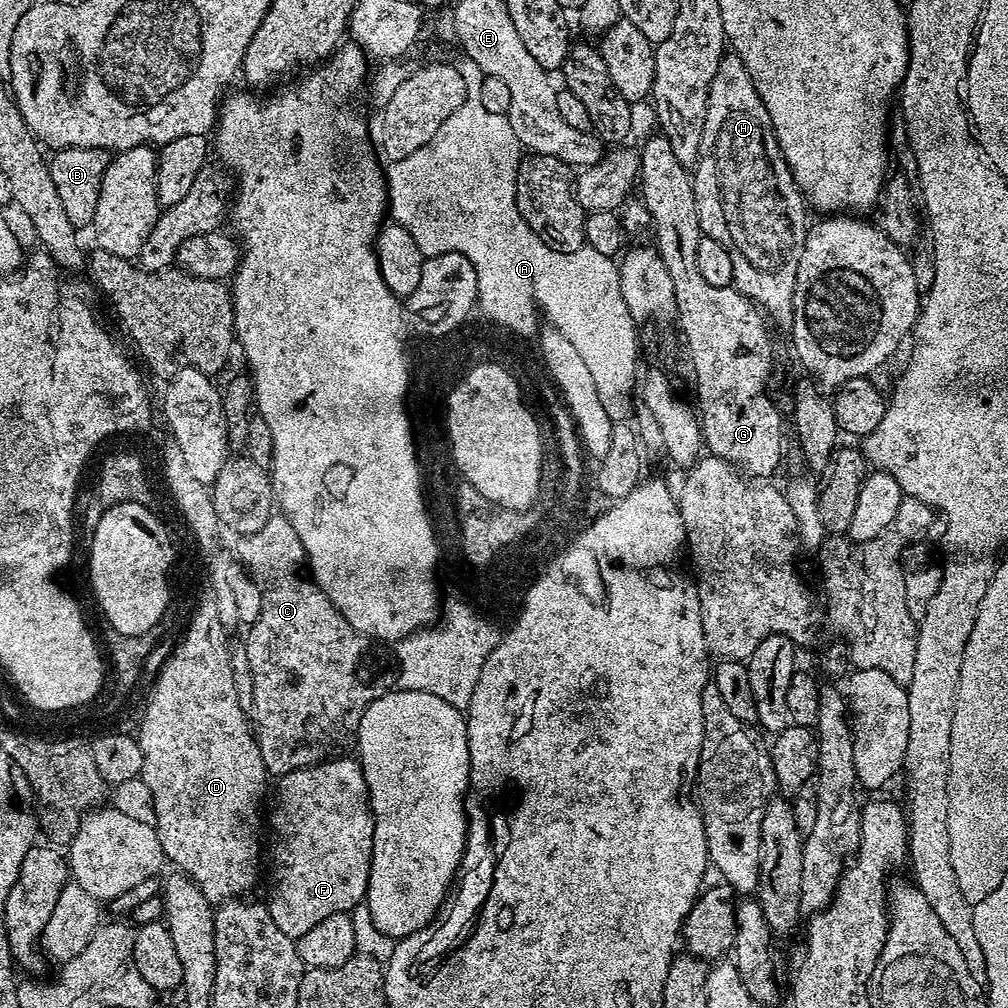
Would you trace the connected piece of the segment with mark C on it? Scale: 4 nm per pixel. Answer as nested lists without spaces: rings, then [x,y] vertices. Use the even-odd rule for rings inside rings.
[[[273,514],[266,522],[266,526],[262,526],[262,530],[258,530],[249,536],[241,536],[235,542],[237,543],[237,558],[245,564],[241,565],[258,586],[258,594],[262,594],[260,616],[247,629],[248,636],[246,635],[244,640],[246,658],[250,658],[250,674],[254,682],[254,702],[250,709],[250,716],[254,721],[256,741],[260,747],[262,762],[266,766],[268,775],[272,778],[279,778],[288,772],[293,772],[299,768],[308,768],[312,764],[319,764],[329,759],[335,753],[332,752],[335,748],[351,749],[356,743],[356,735],[358,734],[358,726],[362,722],[362,714],[366,714],[366,710],[372,705],[372,701],[376,699],[378,693],[370,688],[368,681],[362,675],[362,665],[366,651],[365,637],[361,636],[358,630],[354,630],[354,626],[350,626],[350,622],[346,622],[346,618],[342,618],[342,614],[332,605],[330,598],[326,598],[326,594],[306,571],[304,547],[302,542],[298,542],[298,534],[295,533],[294,526],[290,526],[288,519],[283,514]]]

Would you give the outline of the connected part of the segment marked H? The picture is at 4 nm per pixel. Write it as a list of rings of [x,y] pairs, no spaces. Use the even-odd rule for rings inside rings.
[[[729,51],[718,62],[718,74],[714,74],[714,82],[710,86],[710,94],[708,95],[708,113],[706,114],[706,122],[704,123],[704,129],[702,130],[700,159],[696,162],[694,175],[692,176],[692,185],[694,186],[694,194],[696,195],[696,201],[698,202],[700,231],[703,235],[714,238],[718,242],[722,242],[722,246],[726,246],[726,250],[730,250],[730,256],[734,262],[734,287],[736,291],[741,292],[746,298],[755,300],[757,305],[759,305],[759,307],[763,309],[773,321],[776,319],[780,324],[786,324],[786,326],[791,325],[794,319],[792,299],[796,296],[796,300],[798,296],[800,259],[803,256],[804,241],[808,237],[808,229],[810,227],[810,219],[808,220],[809,209],[806,207],[804,194],[796,184],[796,179],[792,177],[790,166],[782,154],[779,142],[776,140],[774,126],[770,120],[770,114],[756,89],[754,78],[750,78],[750,70],[746,70],[742,58],[738,58],[738,54],[734,51]]]

